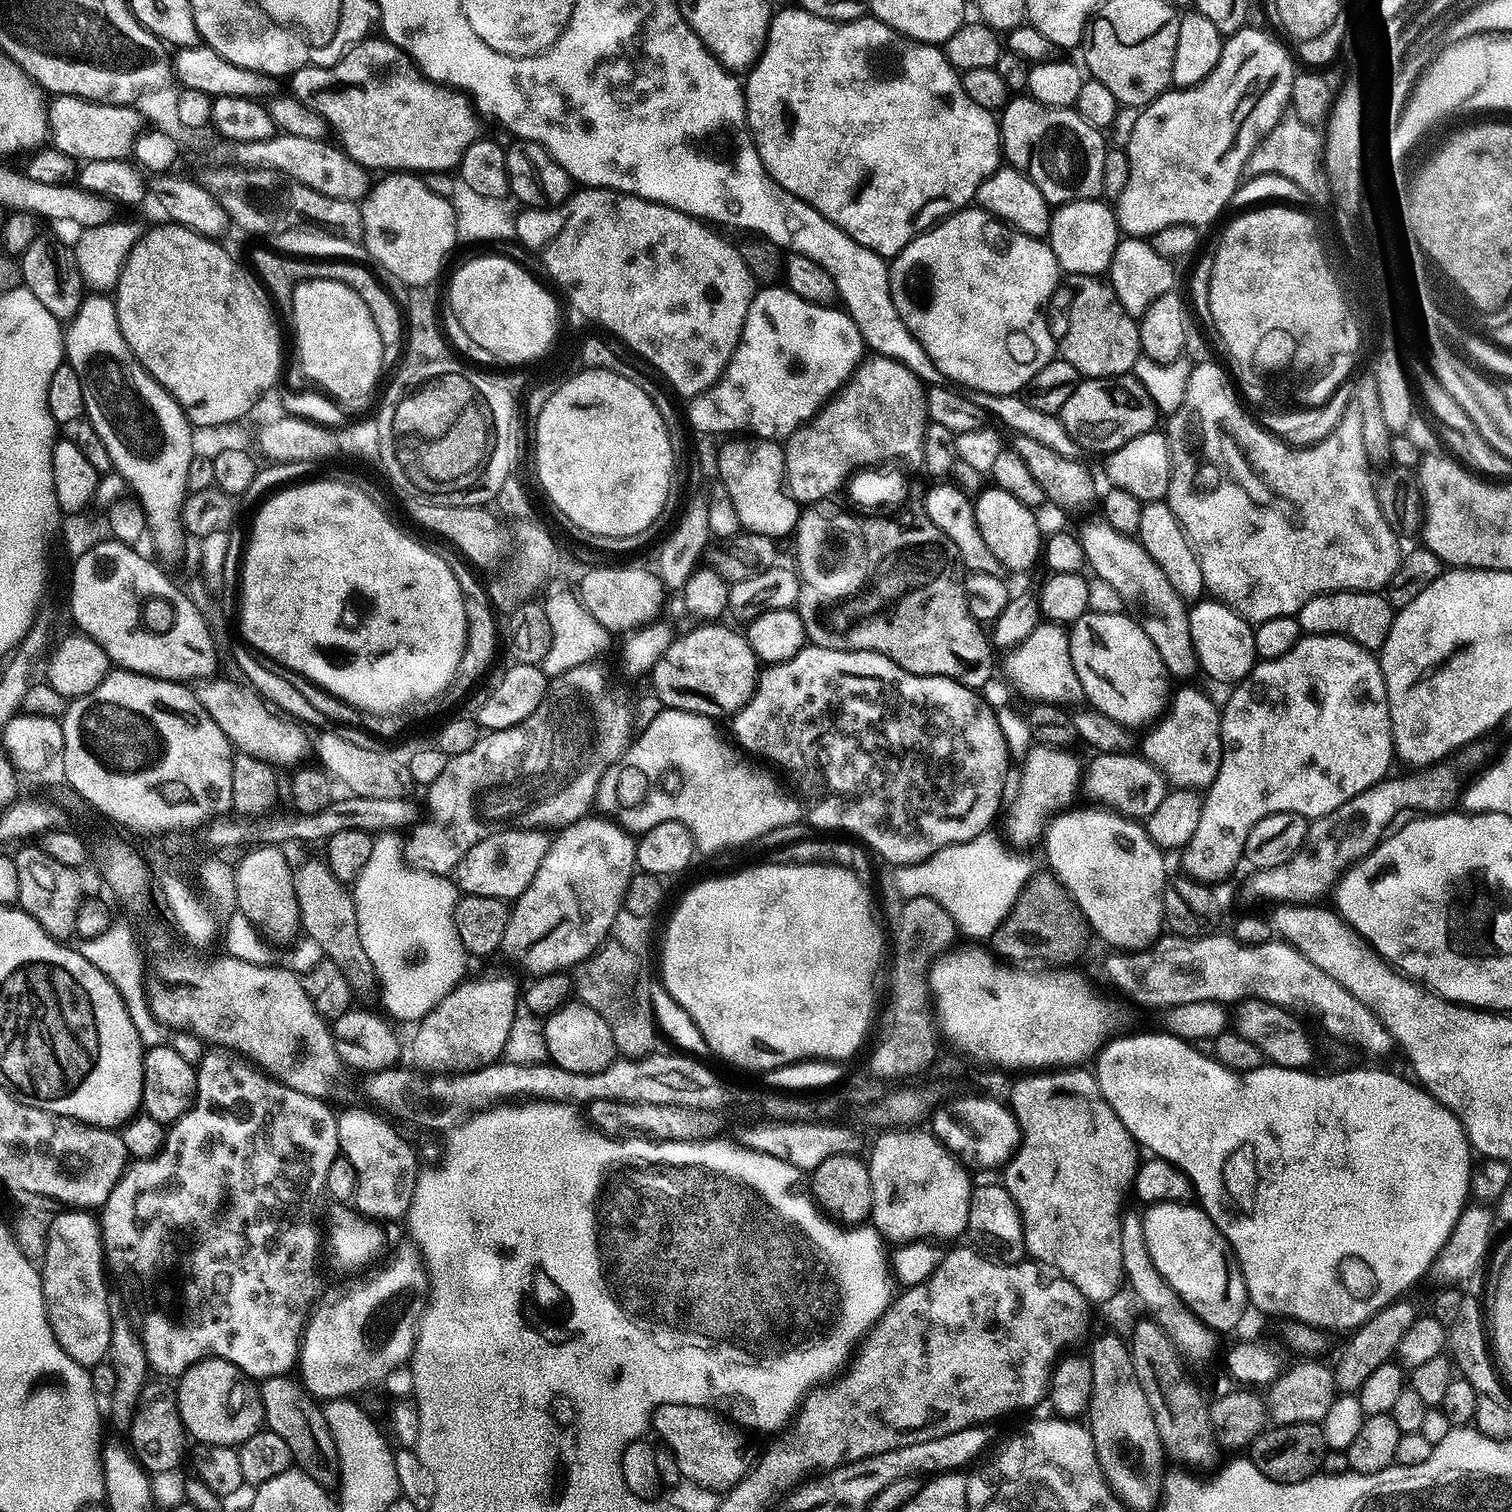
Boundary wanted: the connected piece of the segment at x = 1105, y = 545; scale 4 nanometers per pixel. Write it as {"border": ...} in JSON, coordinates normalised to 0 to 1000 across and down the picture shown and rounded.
{"border":[[[729,345],[721,347],[713,352],[716,358],[717,369],[720,376],[726,382],[734,385],[739,393],[742,393],[744,400],[747,403],[751,402],[750,409],[758,417],[761,425],[766,429],[766,433],[771,440],[773,448],[786,451],[788,446],[792,446],[792,440],[790,425],[787,422],[786,400],[780,395],[779,390],[774,388],[774,384],[769,377],[766,377],[766,372],[758,366],[753,356],[739,353],[734,347]]]}

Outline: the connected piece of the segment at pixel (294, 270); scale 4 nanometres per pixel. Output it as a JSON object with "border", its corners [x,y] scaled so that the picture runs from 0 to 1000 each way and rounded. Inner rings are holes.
{"border":[[[177,163],[172,164],[167,169],[166,177],[178,196],[188,205],[193,203],[193,193],[200,185],[220,185],[226,187],[242,200],[242,205],[245,205],[245,210],[247,210],[247,216],[250,216],[250,224],[253,224],[253,244],[259,245],[265,239],[265,231],[269,228],[269,210],[265,202],[249,186],[249,183],[240,174],[222,171],[196,171]],[[177,166],[177,167],[177,167]],[[169,177],[169,177],[169,177]],[[185,200],[185,201],[185,201]]]}

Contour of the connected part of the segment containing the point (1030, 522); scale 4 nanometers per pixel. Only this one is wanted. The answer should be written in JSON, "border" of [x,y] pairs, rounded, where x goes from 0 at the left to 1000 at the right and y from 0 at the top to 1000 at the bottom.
{"border":[[[658,321],[653,322],[647,328],[645,329],[646,345],[652,356],[652,361],[657,366],[657,369],[663,372],[663,374],[667,379],[677,378],[683,376],[689,368],[689,354],[688,347],[685,345],[686,339],[679,335],[671,327],[665,327],[665,324]]]}

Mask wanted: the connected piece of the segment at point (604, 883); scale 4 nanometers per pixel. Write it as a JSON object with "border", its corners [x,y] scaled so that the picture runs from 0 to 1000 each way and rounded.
{"border":[[[392,542],[381,542],[364,554],[362,564],[358,567],[358,573],[356,573],[356,578],[353,578],[352,585],[345,593],[341,593],[338,599],[335,618],[332,620],[330,629],[334,630],[337,634],[342,635],[350,643],[350,646],[376,642],[378,641],[378,638],[381,639],[388,635],[403,621],[402,616],[404,615],[407,605],[411,605],[413,592],[422,576],[421,554],[413,550],[404,542]]]}

